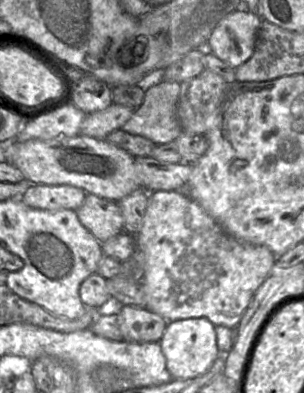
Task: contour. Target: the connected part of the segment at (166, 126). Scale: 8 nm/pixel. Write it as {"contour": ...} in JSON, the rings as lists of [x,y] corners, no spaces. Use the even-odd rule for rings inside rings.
{"contour":[[[161,81],[149,87],[139,108],[121,130],[145,137],[156,145],[175,141],[182,132],[177,116],[180,84]]]}

